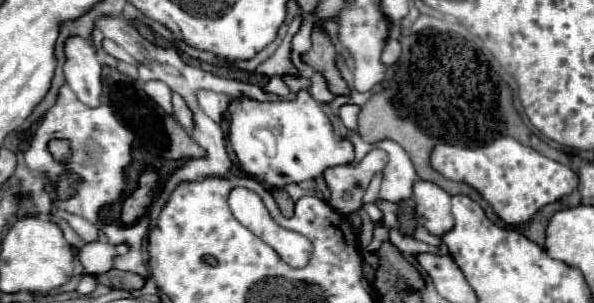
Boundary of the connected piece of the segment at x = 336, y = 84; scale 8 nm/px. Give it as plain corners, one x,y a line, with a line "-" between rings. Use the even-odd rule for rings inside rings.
321,29
321,31
315,31
313,33
313,47
311,51
303,57
307,65
311,65
317,73
323,75
323,79
327,81
327,87
333,95
349,95
349,89
347,89
347,83
343,81
339,69
337,69
337,61
335,61
337,53
335,53
335,47
331,45
327,33

